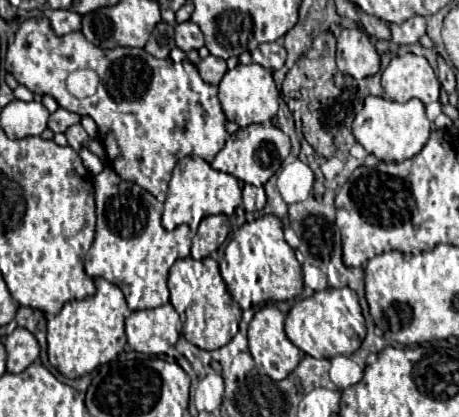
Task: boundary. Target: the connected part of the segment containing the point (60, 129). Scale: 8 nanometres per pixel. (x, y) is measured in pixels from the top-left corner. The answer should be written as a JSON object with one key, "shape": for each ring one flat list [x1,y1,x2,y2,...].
{"shape":[[57,108,57,110,49,116,47,126,49,126,55,134,65,133,65,130,67,130,69,126,73,126,73,124,77,124,77,122,81,122,81,116,79,116,79,114,69,112,69,110,65,110,65,108]]}

